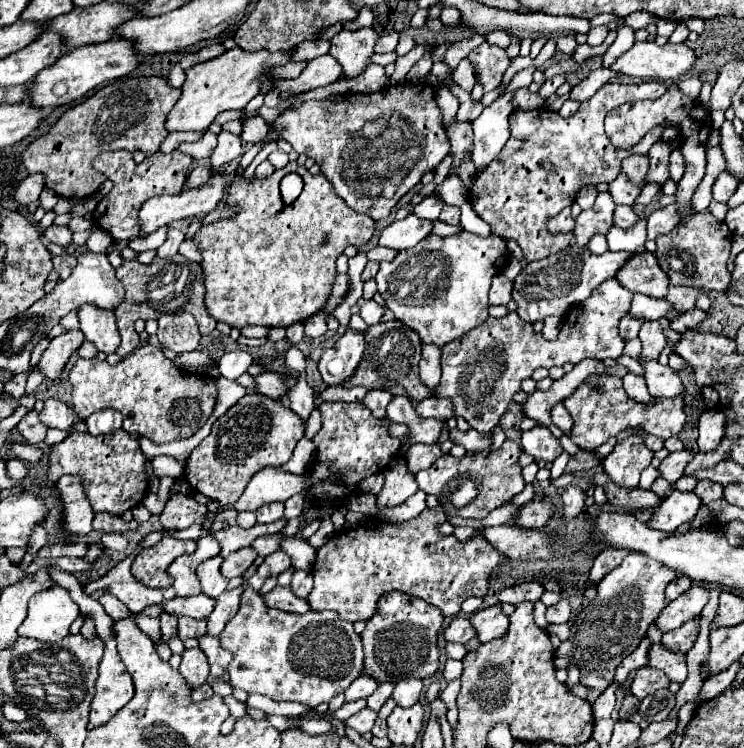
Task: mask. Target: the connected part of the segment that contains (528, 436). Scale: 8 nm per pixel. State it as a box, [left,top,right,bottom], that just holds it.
[522,425,562,463]

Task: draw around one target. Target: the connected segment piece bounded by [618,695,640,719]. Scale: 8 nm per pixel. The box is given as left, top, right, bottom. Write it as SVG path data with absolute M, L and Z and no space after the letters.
M626 695L624 701L622 701L622 709L620 709L618 717L620 717L620 719L626 719L632 711L638 709L638 705L640 705L640 701L638 701L634 695Z

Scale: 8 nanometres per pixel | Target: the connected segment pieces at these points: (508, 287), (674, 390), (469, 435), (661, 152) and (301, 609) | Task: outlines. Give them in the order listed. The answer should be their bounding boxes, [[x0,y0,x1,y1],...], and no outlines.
[[490,273,512,305],[640,361,686,397],[450,429,492,451],[648,139,672,183],[264,587,310,613]]

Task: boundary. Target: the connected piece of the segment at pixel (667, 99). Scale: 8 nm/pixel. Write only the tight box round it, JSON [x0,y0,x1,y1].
[606,87,712,219]

